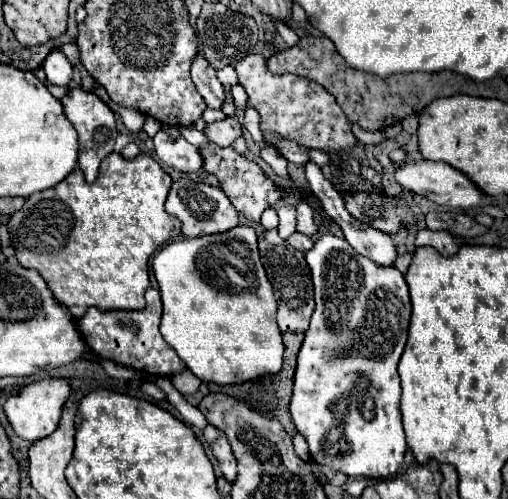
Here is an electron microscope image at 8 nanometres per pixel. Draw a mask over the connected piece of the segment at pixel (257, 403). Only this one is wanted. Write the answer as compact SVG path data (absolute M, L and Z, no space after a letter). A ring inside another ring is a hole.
M296 333L296 335L284 335L284 347L286 347L286 353L284 353L284 365L278 373L276 379L268 379L268 377L262 377L262 379L256 379L256 381L248 381L248 383L242 383L242 385L234 385L234 387L216 387L220 393L226 393L230 397L236 397L238 401L242 401L244 405L248 405L250 409L254 411L260 411L262 415L270 417L270 419L276 419L282 423L282 427L286 429L286 433L290 437L296 435L296 427L290 419L290 411L288 411L288 403L290 403L290 395L292 395L292 377L294 377L294 367L296 367L296 355L300 351L300 345L302 345L302 339L304 339L304 333Z

